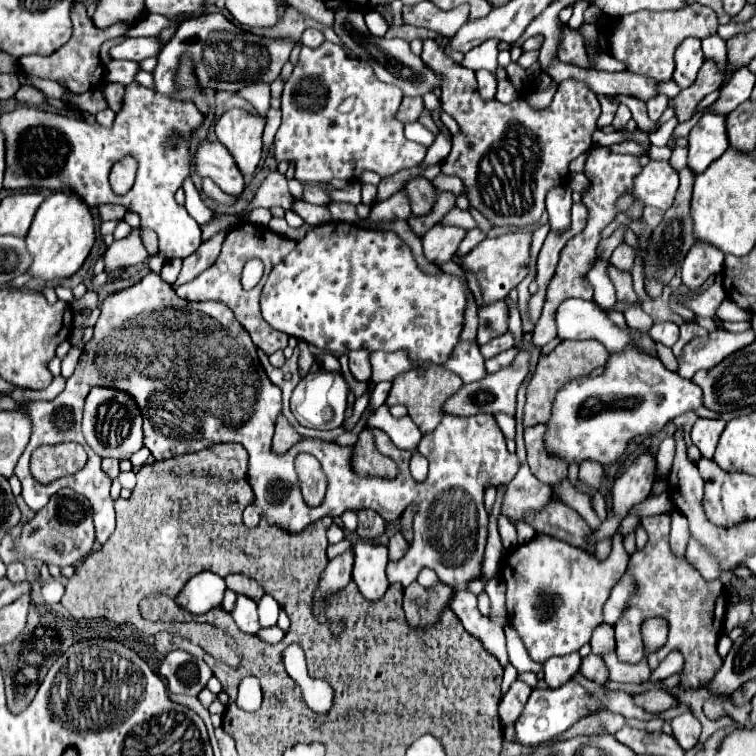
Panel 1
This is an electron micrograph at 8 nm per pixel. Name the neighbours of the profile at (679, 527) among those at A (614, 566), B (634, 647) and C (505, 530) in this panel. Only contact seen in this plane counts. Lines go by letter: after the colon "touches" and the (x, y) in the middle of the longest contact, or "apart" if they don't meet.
A: apart
B: touches (669, 540)
C: apart

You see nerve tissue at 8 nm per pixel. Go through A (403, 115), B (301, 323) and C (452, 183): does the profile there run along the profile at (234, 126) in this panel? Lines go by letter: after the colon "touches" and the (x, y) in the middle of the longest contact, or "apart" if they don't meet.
A: apart
B: apart
C: apart

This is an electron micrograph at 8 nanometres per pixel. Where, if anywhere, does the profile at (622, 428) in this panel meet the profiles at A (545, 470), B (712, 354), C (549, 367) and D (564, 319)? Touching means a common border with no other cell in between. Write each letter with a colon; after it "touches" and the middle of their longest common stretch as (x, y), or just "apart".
A: touches (549, 451)
B: touches (683, 377)
C: touches (558, 391)
D: touches (630, 347)

